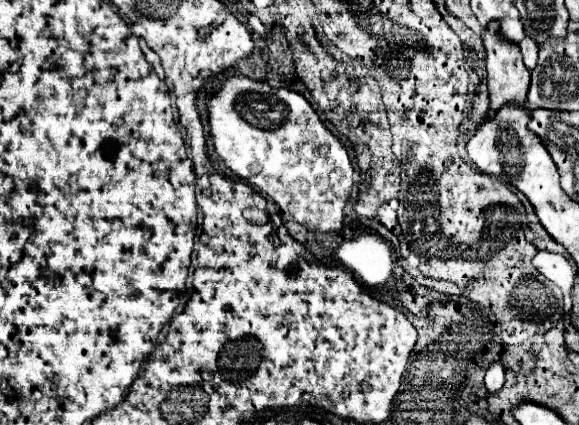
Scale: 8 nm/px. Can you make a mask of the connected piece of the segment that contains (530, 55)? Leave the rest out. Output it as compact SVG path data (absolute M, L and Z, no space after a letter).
M526 36L526 38L520 42L520 50L522 50L522 54L524 54L524 64L532 70L532 68L536 66L536 58L538 58L538 46L536 46L536 42Z

